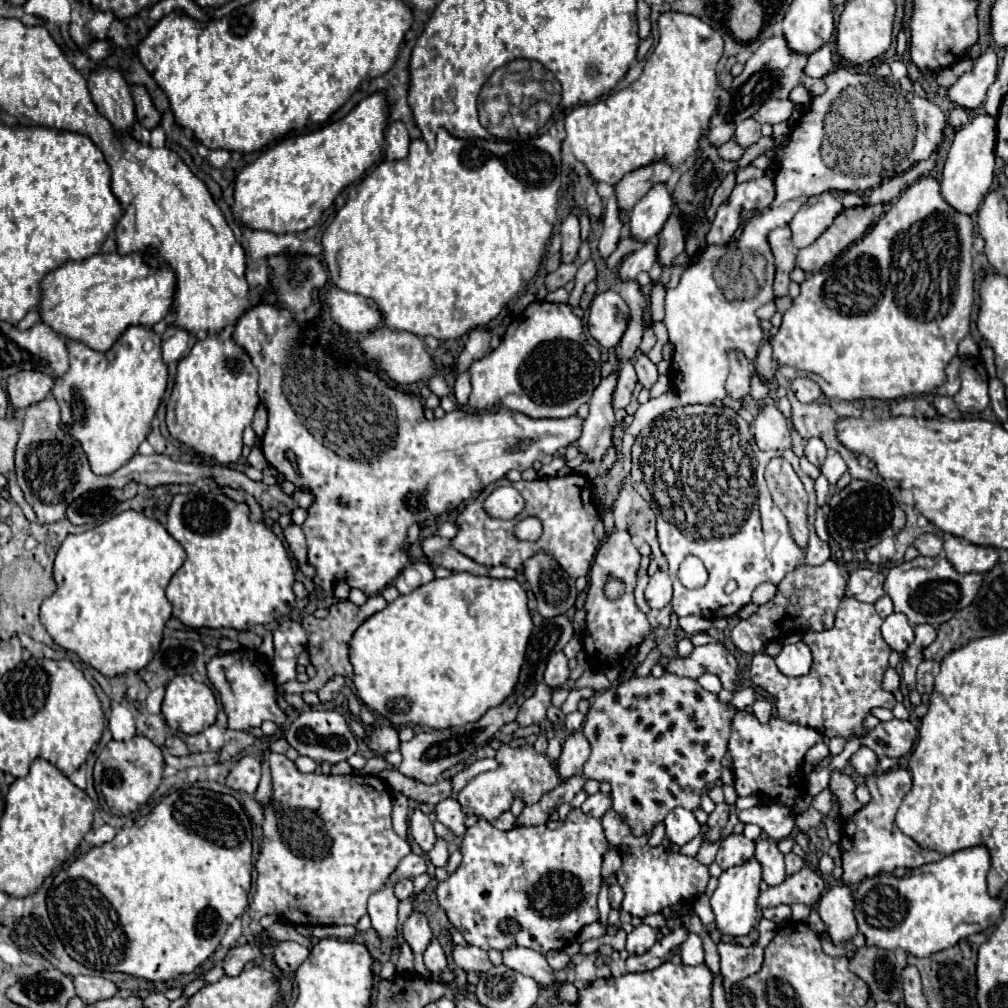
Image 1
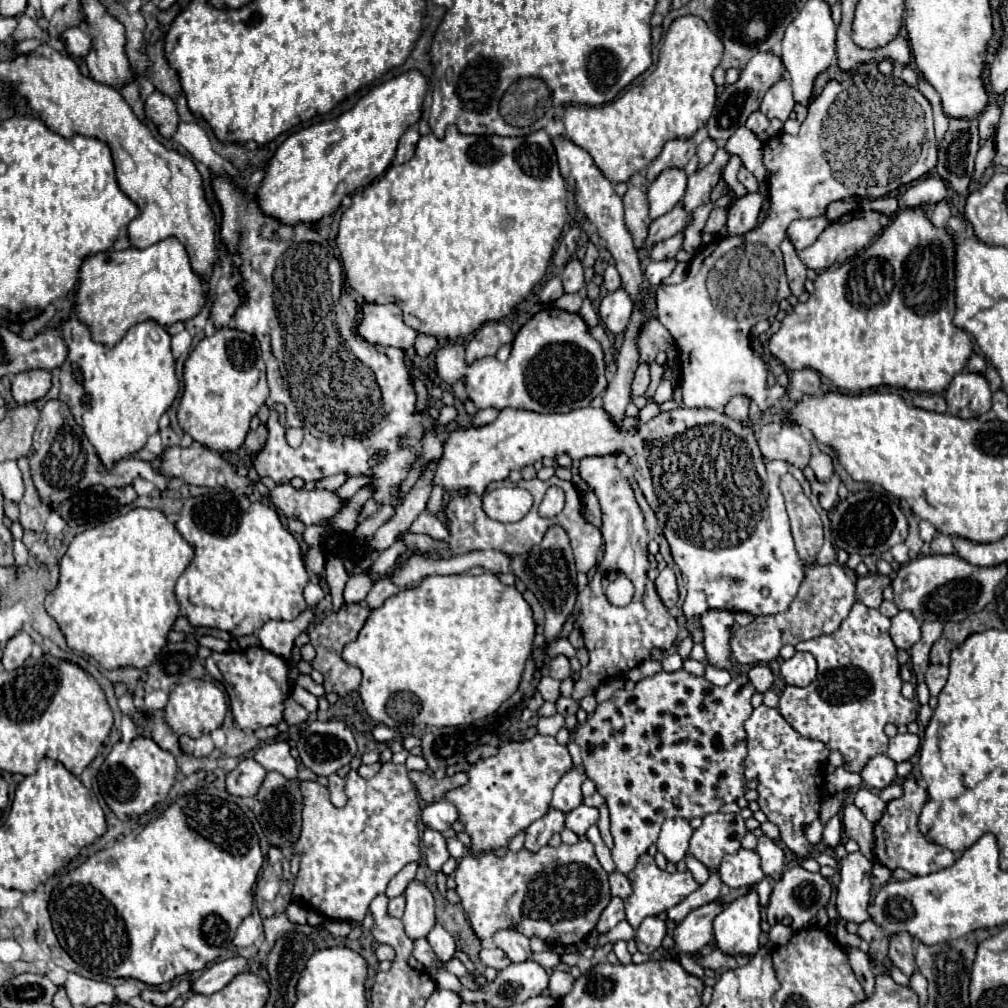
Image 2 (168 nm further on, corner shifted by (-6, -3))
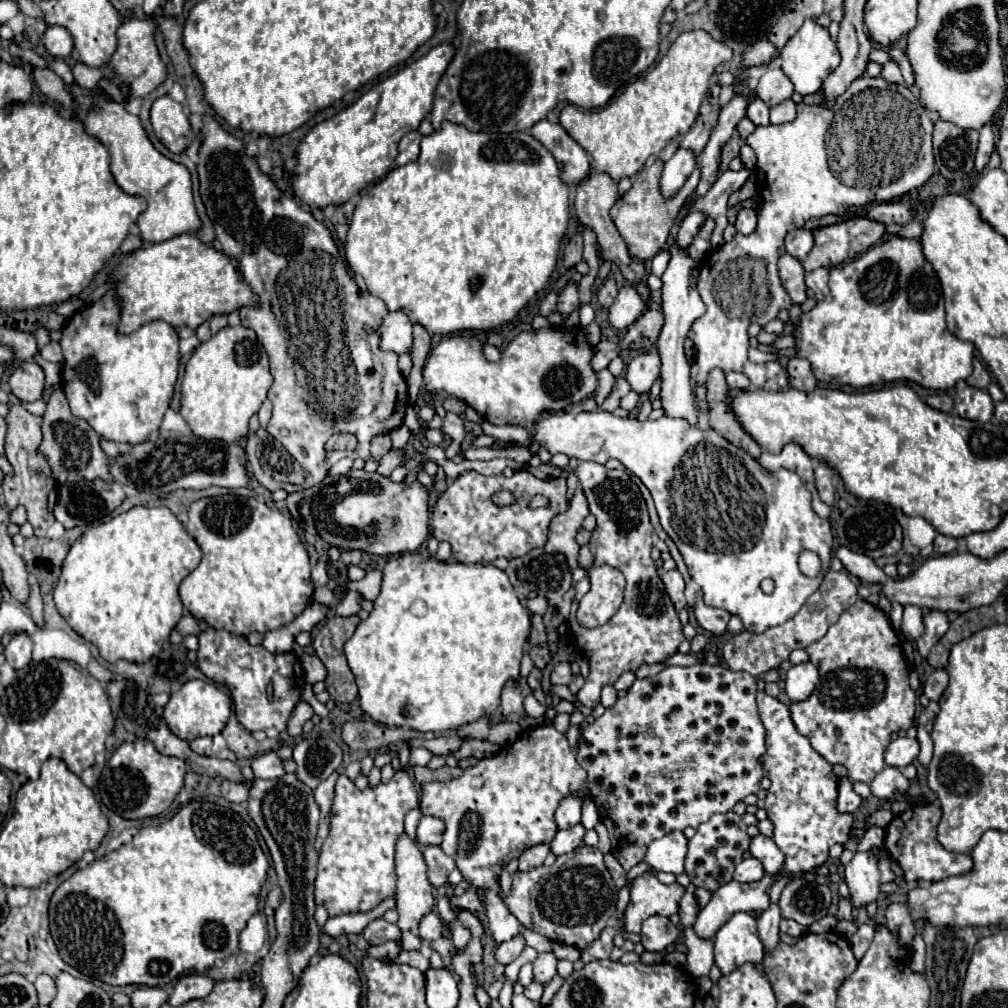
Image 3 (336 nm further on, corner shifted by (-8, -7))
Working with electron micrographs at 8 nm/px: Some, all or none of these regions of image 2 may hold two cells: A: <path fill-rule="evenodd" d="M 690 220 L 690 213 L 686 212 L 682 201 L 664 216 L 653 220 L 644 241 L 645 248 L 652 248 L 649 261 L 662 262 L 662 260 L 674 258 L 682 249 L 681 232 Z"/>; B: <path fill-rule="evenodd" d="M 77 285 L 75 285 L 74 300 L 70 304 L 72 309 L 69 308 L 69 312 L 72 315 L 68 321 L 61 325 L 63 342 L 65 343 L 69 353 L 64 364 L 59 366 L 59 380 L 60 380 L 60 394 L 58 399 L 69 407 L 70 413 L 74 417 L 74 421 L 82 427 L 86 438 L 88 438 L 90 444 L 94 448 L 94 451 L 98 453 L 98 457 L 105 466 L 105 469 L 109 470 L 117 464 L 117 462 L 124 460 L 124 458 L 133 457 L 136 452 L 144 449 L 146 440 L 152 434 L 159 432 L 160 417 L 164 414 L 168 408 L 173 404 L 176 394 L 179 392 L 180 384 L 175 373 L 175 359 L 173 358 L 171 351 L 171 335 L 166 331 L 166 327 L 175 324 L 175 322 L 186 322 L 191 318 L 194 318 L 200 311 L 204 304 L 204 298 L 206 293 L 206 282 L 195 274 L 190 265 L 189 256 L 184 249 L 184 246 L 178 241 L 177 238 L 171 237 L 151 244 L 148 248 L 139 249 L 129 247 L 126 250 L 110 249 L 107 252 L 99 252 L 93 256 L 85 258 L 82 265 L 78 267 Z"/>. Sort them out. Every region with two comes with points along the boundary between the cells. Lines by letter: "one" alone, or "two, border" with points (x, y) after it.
A: two, border (680, 233), (666, 237), (651, 247)
B: two, border (72, 317), (86, 326), (94, 341), (110, 347), (140, 321), (153, 319), (165, 327)

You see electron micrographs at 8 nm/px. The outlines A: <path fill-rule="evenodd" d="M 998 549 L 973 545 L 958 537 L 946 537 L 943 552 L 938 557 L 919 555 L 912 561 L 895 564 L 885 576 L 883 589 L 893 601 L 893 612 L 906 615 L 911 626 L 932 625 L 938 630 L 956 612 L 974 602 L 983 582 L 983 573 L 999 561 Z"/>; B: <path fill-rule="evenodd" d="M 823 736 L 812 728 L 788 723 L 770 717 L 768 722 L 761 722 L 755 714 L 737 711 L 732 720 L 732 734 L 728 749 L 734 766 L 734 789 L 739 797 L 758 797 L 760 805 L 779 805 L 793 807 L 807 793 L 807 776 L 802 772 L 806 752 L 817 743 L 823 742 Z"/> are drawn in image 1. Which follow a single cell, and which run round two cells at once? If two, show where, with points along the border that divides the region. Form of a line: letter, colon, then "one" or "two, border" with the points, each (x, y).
A: two, border (942, 555), (959, 572), (973, 571), (982, 574)
B: one

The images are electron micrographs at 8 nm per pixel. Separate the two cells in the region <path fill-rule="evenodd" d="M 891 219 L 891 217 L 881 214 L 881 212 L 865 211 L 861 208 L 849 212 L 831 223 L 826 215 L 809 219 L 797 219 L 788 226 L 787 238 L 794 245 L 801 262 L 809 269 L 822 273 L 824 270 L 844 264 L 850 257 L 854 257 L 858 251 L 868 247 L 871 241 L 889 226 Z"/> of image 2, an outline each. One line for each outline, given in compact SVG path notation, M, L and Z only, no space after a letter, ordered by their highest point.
M860 208L854 212L849 212L841 216L839 220L831 222L818 236L814 244L797 252L798 256L806 267L815 270L817 273L822 273L824 270L844 264L850 257L854 257L858 251L868 247L871 241L889 226L891 219L886 214L881 214L881 212L875 210L865 211Z
M816 216L809 219L794 220L787 228L787 238L797 252L811 246L822 234L822 231L830 225L830 221L824 216Z

